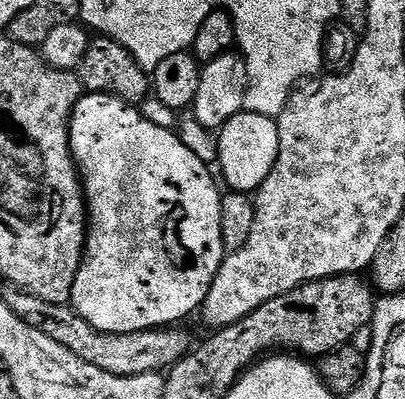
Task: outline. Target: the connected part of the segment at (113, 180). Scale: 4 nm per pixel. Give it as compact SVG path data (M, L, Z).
M85 93L85 94L82 94L82 97L81 97L81 100L79 100L79 102L78 102L78 103L77 103L77 104L76 104L76 105L75 105L75 109L74 109L74 110L73 110L73 115L72 115L72 116L71 116L71 117L70 117L70 119L69 119L69 148L71 148L71 150L72 150L72 151L73 151L73 158L74 158L74 160L75 160L75 162L76 162L76 164L77 164L77 170L78 170L78 172L79 172L79 174L80 174L80 176L81 176L81 182L82 182L82 184L83 184L83 190L84 190L84 192L85 192L85 201L86 201L86 204L87 204L87 234L86 234L86 237L85 237L85 258L84 258L84 260L83 260L83 262L81 262L81 264L80 264L80 265L79 265L79 273L78 273L78 274L77 274L77 276L76 276L76 277L75 277L75 285L74 285L74 286L73 286L73 297L72 297L72 300L71 300L71 305L72 305L72 306L73 306L73 307L74 307L74 308L75 308L75 310L77 310L77 312L78 312L78 313L79 313L79 314L81 314L81 315L82 315L82 317L84 317L84 318L85 318L85 319L86 319L86 321L88 321L88 322L89 322L89 323L90 323L90 324L91 324L91 325L95 325L95 329L96 329L96 330L97 330L97 331L106 331L106 332L107 332L107 333L115 333L115 334L116 334L116 335L118 335L118 334L119 334L119 333L131 333L131 332L132 332L132 331L151 331L151 330L154 330L154 329L165 329L165 328L168 328L168 327L169 327L169 326L170 326L170 325L177 325L177 324L180 324L180 323L181 323L181 322L182 322L182 321L181 321L181 320L180 320L180 319L185 319L185 318L187 318L187 317L188 317L188 315L189 315L189 314L191 314L191 313L192 313L192 311L193 311L193 310L194 310L194 311L193 311L193 314L194 314L194 312L196 312L196 311L197 311L197 310L198 310L198 308L200 308L200 307L201 307L201 306L202 306L202 304L204 304L204 301L205 301L205 298L206 298L206 297L207 297L207 293L208 293L208 292L209 292L209 286L211 286L211 284L212 284L212 283L213 283L213 278L214 278L214 277L215 277L215 276L216 276L216 275L217 275L217 270L218 270L218 269L220 269L220 267L221 267L221 263L222 263L222 262L223 262L223 261L224 261L224 260L225 260L225 256L226 256L226 254L227 254L227 252L226 252L226 249L225 249L225 246L224 246L224 245L223 245L223 233L222 233L222 232L221 232L221 196L222 196L222 194L223 194L223 191L222 191L222 188L221 188L221 187L220 187L220 186L219 186L219 183L218 183L218 180L217 180L217 179L216 179L216 178L215 178L215 175L214 175L214 179L215 179L215 180L213 180L213 175L212 175L212 173L211 173L211 172L209 172L209 167L208 167L208 165L207 165L207 164L205 164L205 163L204 163L204 161L203 161L203 160L201 160L201 159L200 159L200 157L199 157L199 156L197 156L197 155L196 155L196 153L195 153L195 152L193 152L193 151L192 151L192 149L191 149L191 148L189 148L189 147L188 147L188 145L187 145L187 144L185 144L185 143L184 143L184 141L183 141L183 140L181 140L181 139L180 139L180 137L179 137L179 136L177 136L177 133L174 133L174 132L173 132L173 131L168 131L168 130L167 130L167 129L159 129L159 125L155 125L155 124L154 124L154 123L152 123L152 122L151 122L151 121L147 121L147 117L146 117L146 116L145 116L145 115L142 115L142 114L141 114L141 112L140 112L140 110L138 110L138 108L137 108L137 107L136 107L136 106L134 106L134 104L132 104L132 103L124 103L124 101L123 101L123 100L122 100L122 99L116 99L116 98L115 98L115 96L113 96L113 95L94 95L94 94L92 94L92 93Z

